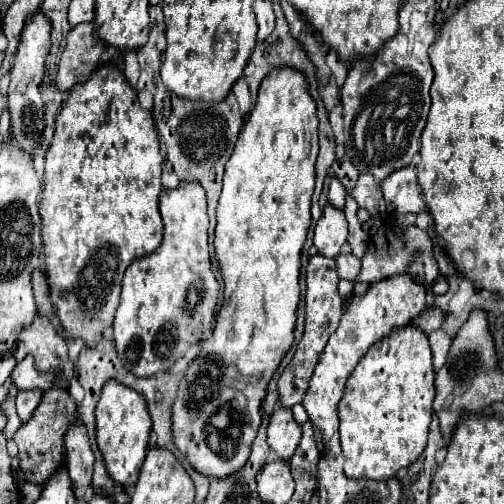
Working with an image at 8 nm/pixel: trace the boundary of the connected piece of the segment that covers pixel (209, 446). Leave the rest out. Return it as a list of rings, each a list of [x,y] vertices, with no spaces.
[[[275,68],[275,72],[263,80],[263,88],[259,88],[255,106],[243,122],[235,152],[225,168],[215,226],[215,256],[225,282],[223,304],[219,308],[215,330],[211,338],[205,340],[201,354],[185,372],[173,404],[175,444],[183,454],[187,454],[193,468],[205,476],[225,478],[243,468],[261,424],[259,406],[265,398],[267,384],[293,344],[301,248],[311,226],[309,208],[315,190],[315,162],[319,154],[317,128],[317,104],[307,88],[307,80],[303,80],[303,76],[293,68]]]

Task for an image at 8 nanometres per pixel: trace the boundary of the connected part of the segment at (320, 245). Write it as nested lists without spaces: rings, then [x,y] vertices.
[[[327,204],[323,210],[323,216],[319,218],[315,226],[315,238],[313,238],[317,250],[323,256],[337,258],[339,248],[347,242],[347,218],[345,212],[335,208],[333,204]]]

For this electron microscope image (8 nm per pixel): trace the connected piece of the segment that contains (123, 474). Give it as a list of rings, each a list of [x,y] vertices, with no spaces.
[[[109,380],[103,386],[101,398],[97,402],[95,420],[97,420],[97,444],[103,454],[107,472],[115,482],[123,486],[133,486],[141,470],[141,464],[145,460],[151,436],[151,418],[143,396],[139,396],[139,392],[135,392],[133,388],[119,384],[117,380]]]

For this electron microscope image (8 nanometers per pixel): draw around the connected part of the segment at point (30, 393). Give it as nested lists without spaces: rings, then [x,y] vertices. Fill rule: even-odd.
[[[40,389],[19,390],[16,396],[15,405],[16,412],[21,418],[21,422],[27,422],[33,414],[33,410],[39,406],[44,392]]]

